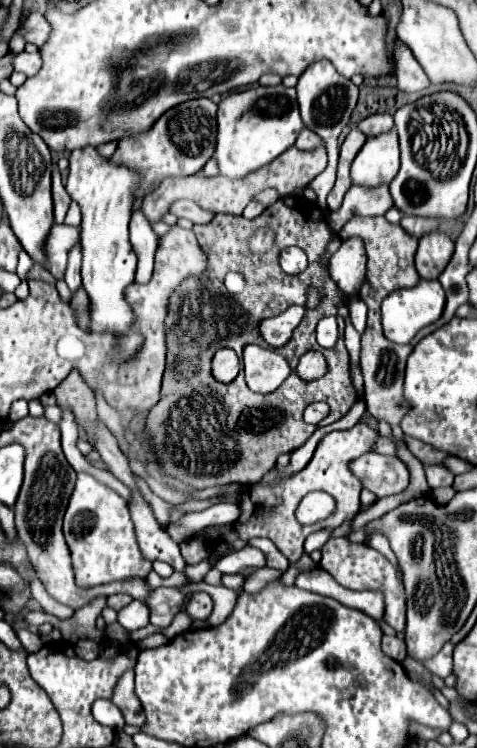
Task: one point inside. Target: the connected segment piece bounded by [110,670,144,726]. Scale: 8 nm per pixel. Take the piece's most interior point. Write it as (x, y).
(123, 697)

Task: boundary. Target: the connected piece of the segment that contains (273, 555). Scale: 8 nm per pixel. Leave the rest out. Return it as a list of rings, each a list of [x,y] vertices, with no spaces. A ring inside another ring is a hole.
[[[252,538],[250,542],[248,542],[250,546],[256,546],[256,548],[260,548],[262,552],[264,552],[264,556],[266,556],[266,566],[268,568],[276,568],[276,570],[286,570],[288,566],[290,566],[290,562],[288,562],[288,558],[286,556],[282,556],[282,552],[274,546],[274,542],[270,542],[268,538]]]

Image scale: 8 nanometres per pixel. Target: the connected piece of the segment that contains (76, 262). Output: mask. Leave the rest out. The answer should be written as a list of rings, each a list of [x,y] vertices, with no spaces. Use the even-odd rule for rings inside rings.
[[[80,244],[74,246],[74,250],[70,252],[70,258],[68,258],[68,270],[66,270],[66,284],[70,288],[72,294],[76,294],[76,290],[82,286],[80,284],[80,262],[82,262],[82,254],[80,254]]]

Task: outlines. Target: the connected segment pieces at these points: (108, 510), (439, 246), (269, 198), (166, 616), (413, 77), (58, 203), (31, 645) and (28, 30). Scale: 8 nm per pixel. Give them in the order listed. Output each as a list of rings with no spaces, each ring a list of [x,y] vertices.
[[[86,472],[78,474],[76,488],[70,496],[70,504],[64,514],[64,536],[72,554],[76,584],[80,588],[134,578],[146,580],[152,570],[152,562],[140,552],[128,502]]]
[[[434,230],[420,238],[416,252],[416,270],[420,278],[434,280],[442,274],[454,252],[454,242],[448,234]]]
[[[274,189],[262,190],[262,192],[258,192],[258,194],[254,196],[254,202],[260,202],[260,204],[264,204],[264,208],[272,206],[276,200],[278,200],[278,194],[276,194],[276,190]]]
[[[156,588],[144,602],[150,608],[150,624],[156,628],[168,628],[184,606],[184,594],[180,588]]]
[[[394,40],[394,64],[396,64],[396,78],[400,90],[418,92],[430,84],[410,48],[406,48],[400,40]]]
[[[55,164],[52,170],[52,198],[54,198],[54,216],[56,216],[56,224],[64,222],[64,216],[68,212],[70,206],[70,196],[66,194],[62,180],[60,180],[60,172]]]
[[[18,630],[16,636],[18,636],[18,640],[24,644],[24,648],[26,648],[28,652],[38,652],[38,650],[42,648],[40,636],[34,634],[34,632],[30,632],[30,630]]]
[[[34,12],[34,14],[30,14],[30,16],[26,18],[26,22],[22,24],[20,34],[24,36],[26,42],[32,42],[32,44],[36,44],[36,46],[42,46],[42,44],[46,42],[48,34],[50,34],[50,24],[46,22],[46,18],[44,18],[42,14]]]

